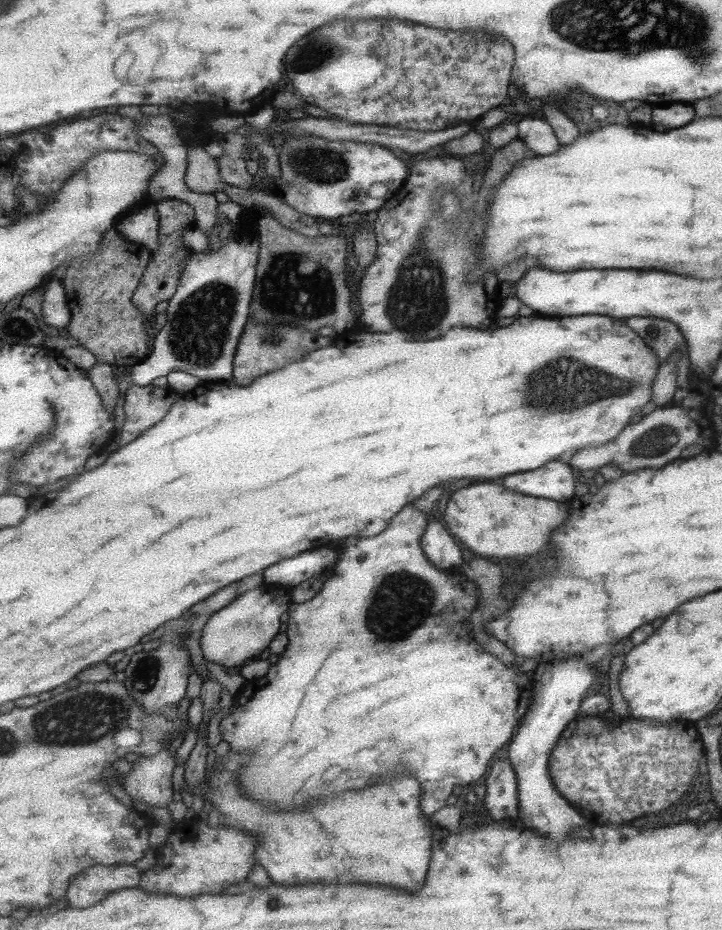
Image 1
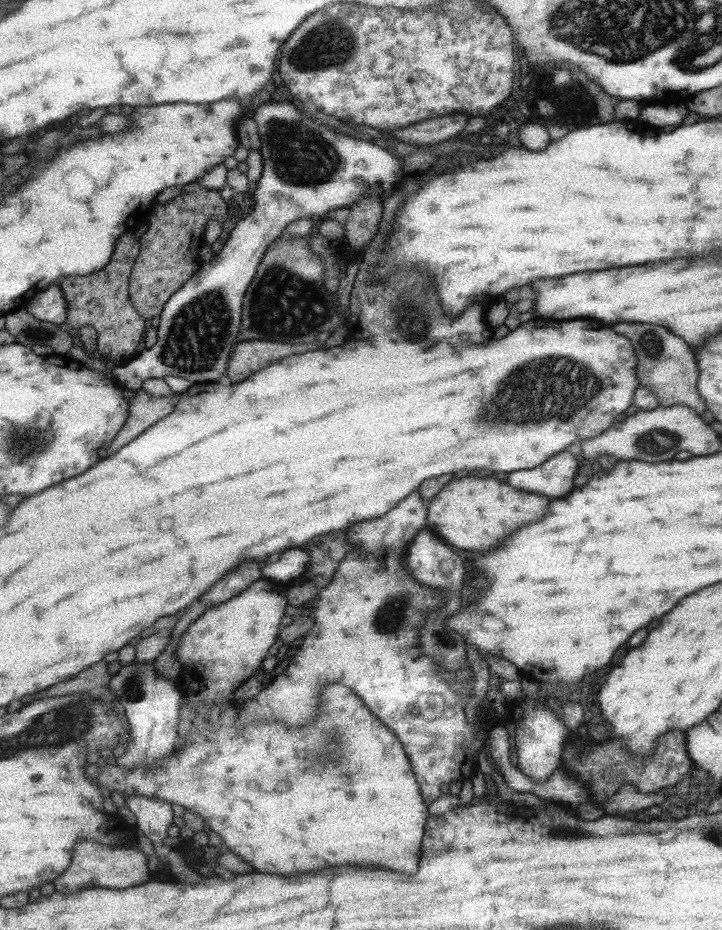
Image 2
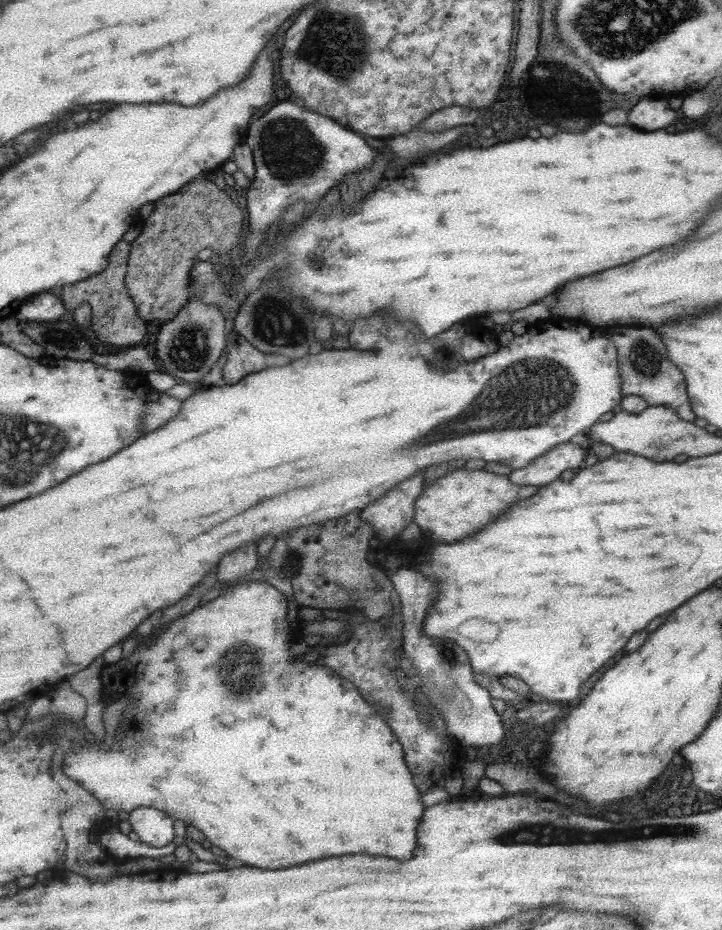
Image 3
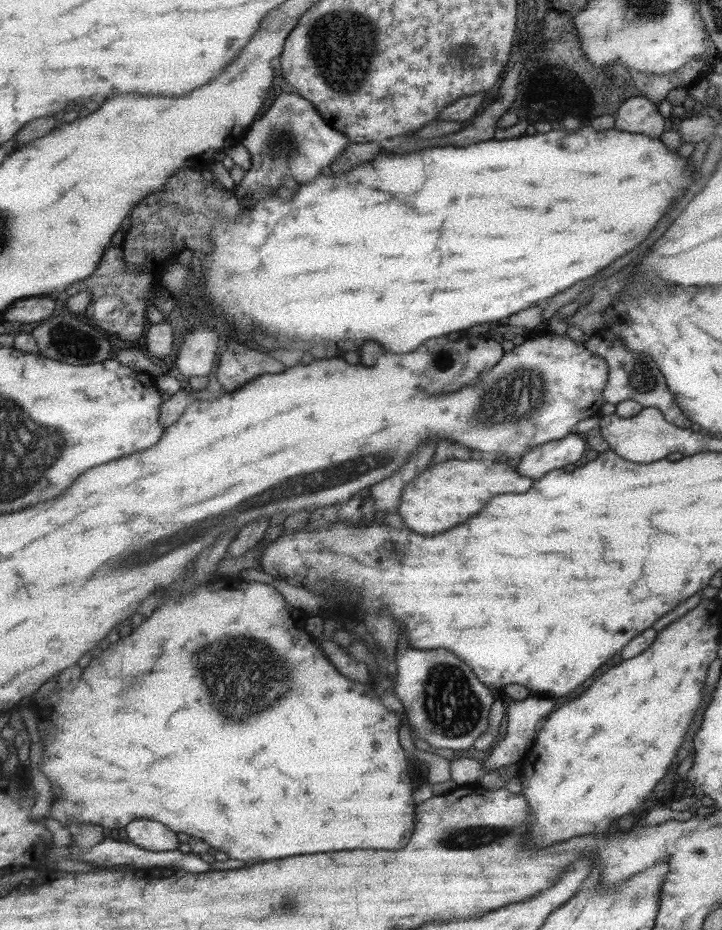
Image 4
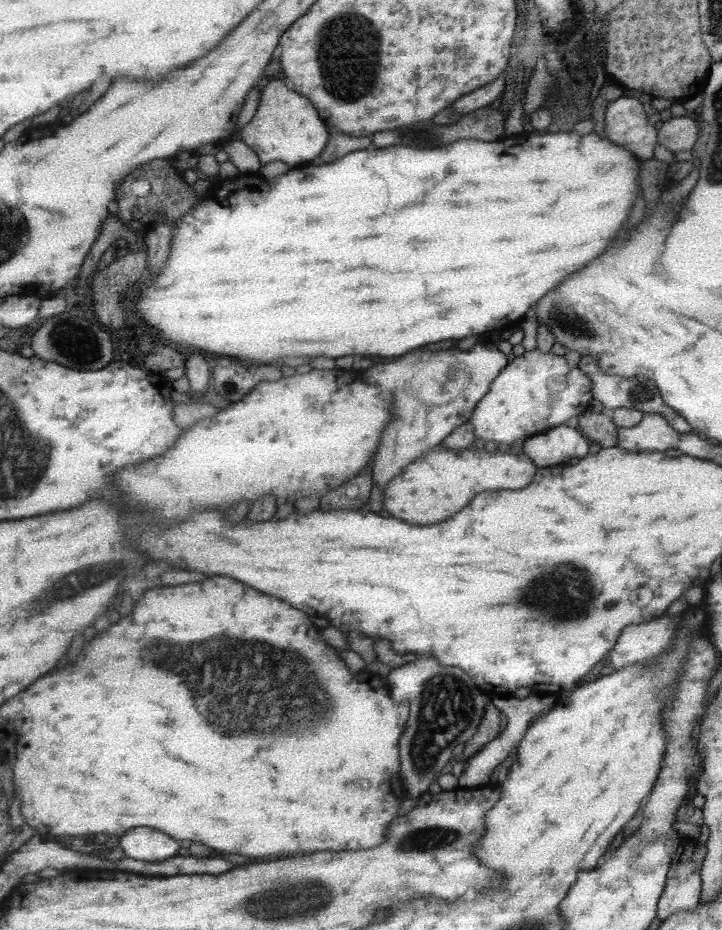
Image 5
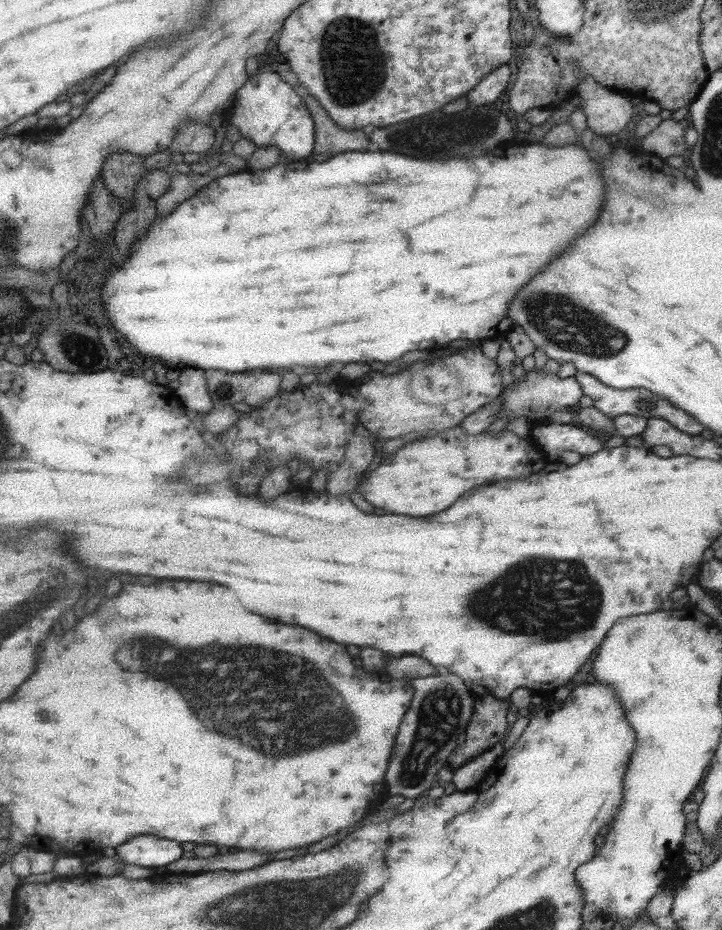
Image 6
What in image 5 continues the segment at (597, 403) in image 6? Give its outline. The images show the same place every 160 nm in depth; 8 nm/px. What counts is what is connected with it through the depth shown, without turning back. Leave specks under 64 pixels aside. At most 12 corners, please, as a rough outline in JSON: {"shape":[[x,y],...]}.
{"shape":[[596,358],[577,366],[605,412],[625,407],[657,413],[678,433],[692,429],[665,404],[656,384],[639,375],[605,374]]}

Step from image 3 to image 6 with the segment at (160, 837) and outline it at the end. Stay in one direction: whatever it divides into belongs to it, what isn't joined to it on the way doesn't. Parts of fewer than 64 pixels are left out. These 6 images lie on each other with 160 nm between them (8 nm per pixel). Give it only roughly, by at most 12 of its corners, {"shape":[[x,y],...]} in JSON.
{"shape":[[137,836],[117,852],[127,864],[155,868],[183,856],[183,846]]}

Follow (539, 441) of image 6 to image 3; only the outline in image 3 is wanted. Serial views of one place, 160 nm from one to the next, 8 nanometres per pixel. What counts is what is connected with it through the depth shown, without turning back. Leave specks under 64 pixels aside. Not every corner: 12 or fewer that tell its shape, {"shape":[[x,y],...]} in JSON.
{"shape":[[565,443],[508,476],[519,486],[547,486],[583,462]]}

